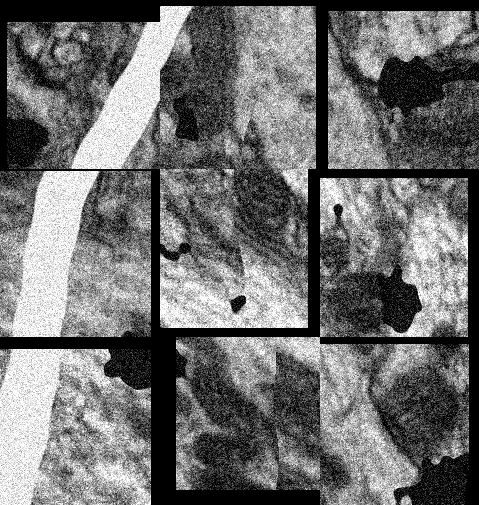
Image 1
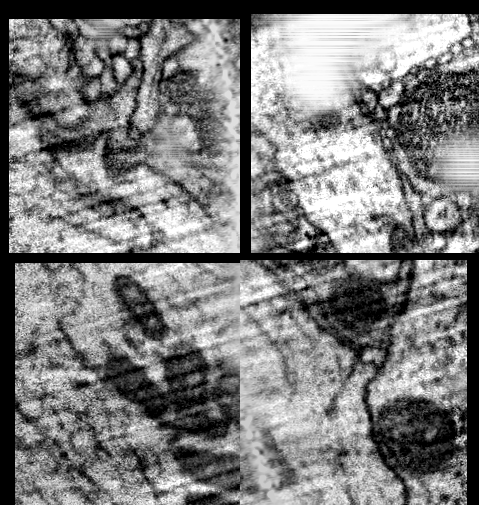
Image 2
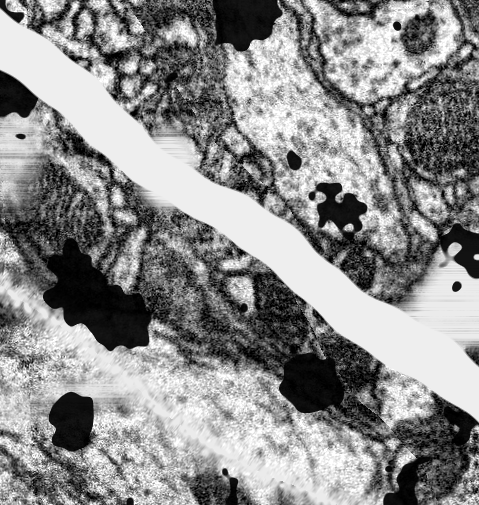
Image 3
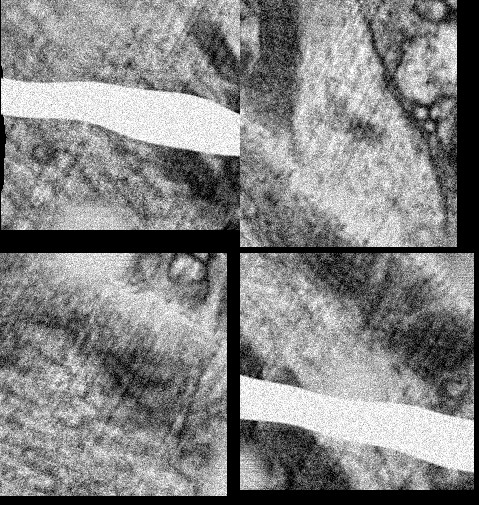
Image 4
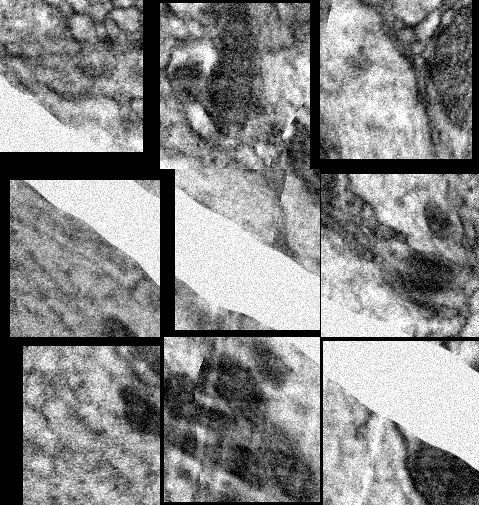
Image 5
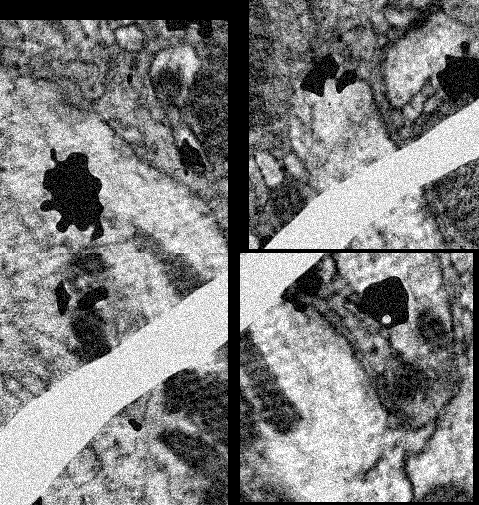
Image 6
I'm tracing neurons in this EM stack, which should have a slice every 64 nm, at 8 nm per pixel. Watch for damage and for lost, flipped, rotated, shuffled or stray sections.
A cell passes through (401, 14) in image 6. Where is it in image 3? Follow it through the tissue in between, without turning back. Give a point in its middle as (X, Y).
(354, 7)

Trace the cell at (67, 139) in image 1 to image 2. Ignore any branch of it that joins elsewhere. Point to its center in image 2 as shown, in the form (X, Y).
(107, 79)

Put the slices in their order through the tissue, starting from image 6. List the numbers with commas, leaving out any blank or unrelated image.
6, 5, 2, 4, 1, 3

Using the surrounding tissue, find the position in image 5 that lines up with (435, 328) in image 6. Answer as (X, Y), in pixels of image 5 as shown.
(447, 229)

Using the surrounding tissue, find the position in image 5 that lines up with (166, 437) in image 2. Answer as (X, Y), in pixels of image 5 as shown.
(171, 461)

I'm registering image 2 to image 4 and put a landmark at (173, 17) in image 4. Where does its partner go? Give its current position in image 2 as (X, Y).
(103, 287)

